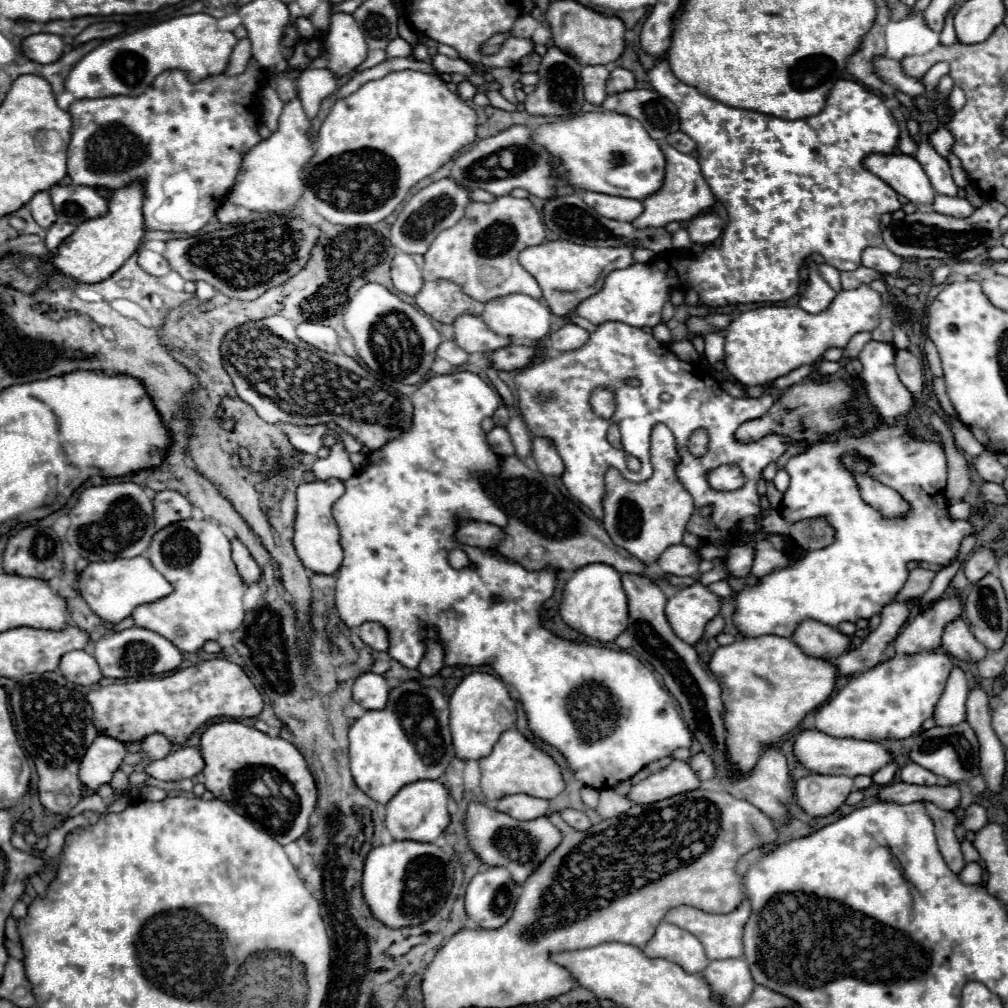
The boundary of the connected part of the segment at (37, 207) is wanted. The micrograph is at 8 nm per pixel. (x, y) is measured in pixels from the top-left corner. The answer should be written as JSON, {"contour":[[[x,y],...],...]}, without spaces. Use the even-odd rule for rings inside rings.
{"contour":[[[38,192],[30,202],[28,208],[32,212],[32,218],[38,222],[42,228],[50,228],[56,222],[56,212],[52,208],[52,200],[48,192]]]}

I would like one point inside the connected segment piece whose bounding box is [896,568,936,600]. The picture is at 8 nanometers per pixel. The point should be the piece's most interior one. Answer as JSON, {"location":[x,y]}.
{"location":[919,581]}

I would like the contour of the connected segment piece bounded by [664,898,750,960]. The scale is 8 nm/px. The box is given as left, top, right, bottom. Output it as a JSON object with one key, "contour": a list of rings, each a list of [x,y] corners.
{"contour":[[[744,898],[742,904],[736,910],[732,910],[730,914],[708,914],[708,912],[702,912],[698,908],[692,908],[692,906],[676,906],[666,914],[664,920],[692,932],[704,944],[706,956],[710,960],[722,960],[722,958],[740,958],[744,954],[742,930],[744,930],[748,916],[750,916],[750,902]]]}

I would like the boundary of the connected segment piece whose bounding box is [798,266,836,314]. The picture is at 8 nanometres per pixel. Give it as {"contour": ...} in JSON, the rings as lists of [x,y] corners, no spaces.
{"contour":[[[812,266],[808,288],[798,302],[800,308],[804,308],[806,312],[812,312],[812,314],[818,314],[828,308],[828,304],[834,300],[834,296],[836,296],[836,292],[832,290],[832,286],[816,272],[816,266]]]}

